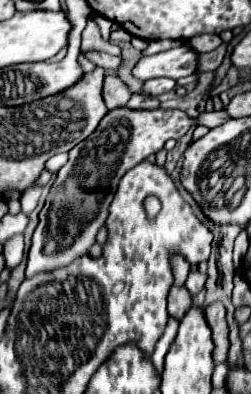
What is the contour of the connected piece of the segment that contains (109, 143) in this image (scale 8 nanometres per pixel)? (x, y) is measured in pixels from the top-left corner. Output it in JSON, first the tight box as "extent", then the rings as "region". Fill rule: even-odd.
{"extent":[25,108,231,278],"region":[[[129,108],[111,110],[101,120],[97,130],[69,152],[67,164],[57,172],[57,180],[53,184],[53,194],[57,190],[61,196],[55,198],[51,194],[51,198],[47,200],[47,204],[43,206],[43,210],[39,214],[39,226],[33,232],[33,244],[29,250],[29,262],[27,262],[25,276],[31,278],[39,272],[51,272],[59,266],[69,266],[73,260],[79,260],[81,256],[85,256],[89,252],[89,248],[95,244],[95,236],[97,236],[99,228],[107,220],[107,208],[113,200],[117,182],[129,168],[137,166],[153,152],[159,152],[169,138],[177,140],[187,130],[199,125],[212,129],[227,122],[230,118],[231,116],[225,110],[205,111],[197,118],[187,116],[183,110],[163,110],[163,108],[145,110],[145,112],[129,110]],[[87,178],[93,178],[95,182],[89,184]],[[49,212],[53,212],[53,224],[49,224]],[[47,226],[57,226],[61,240],[65,240],[65,248],[61,248],[59,252],[53,252],[53,254],[43,252]]]}

